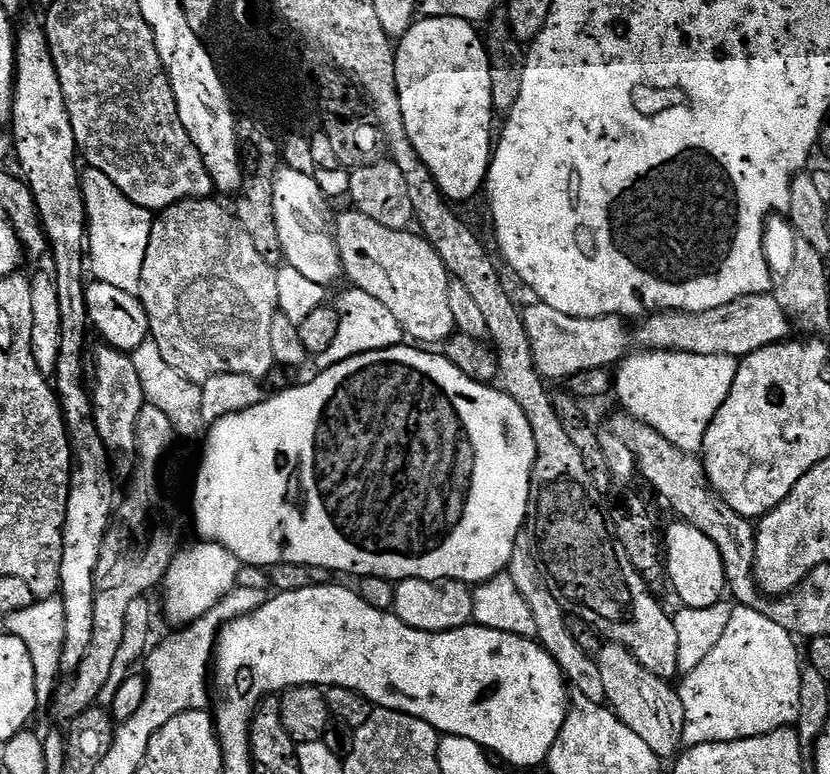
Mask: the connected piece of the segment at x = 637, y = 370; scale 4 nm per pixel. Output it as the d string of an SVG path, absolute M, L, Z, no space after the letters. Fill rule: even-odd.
M647 350L635 354L625 356L616 370L614 394L618 396L618 414L624 420L632 420L632 424L640 424L640 428L665 434L686 432L690 427L708 428L729 397L739 368L739 361L733 356Z

